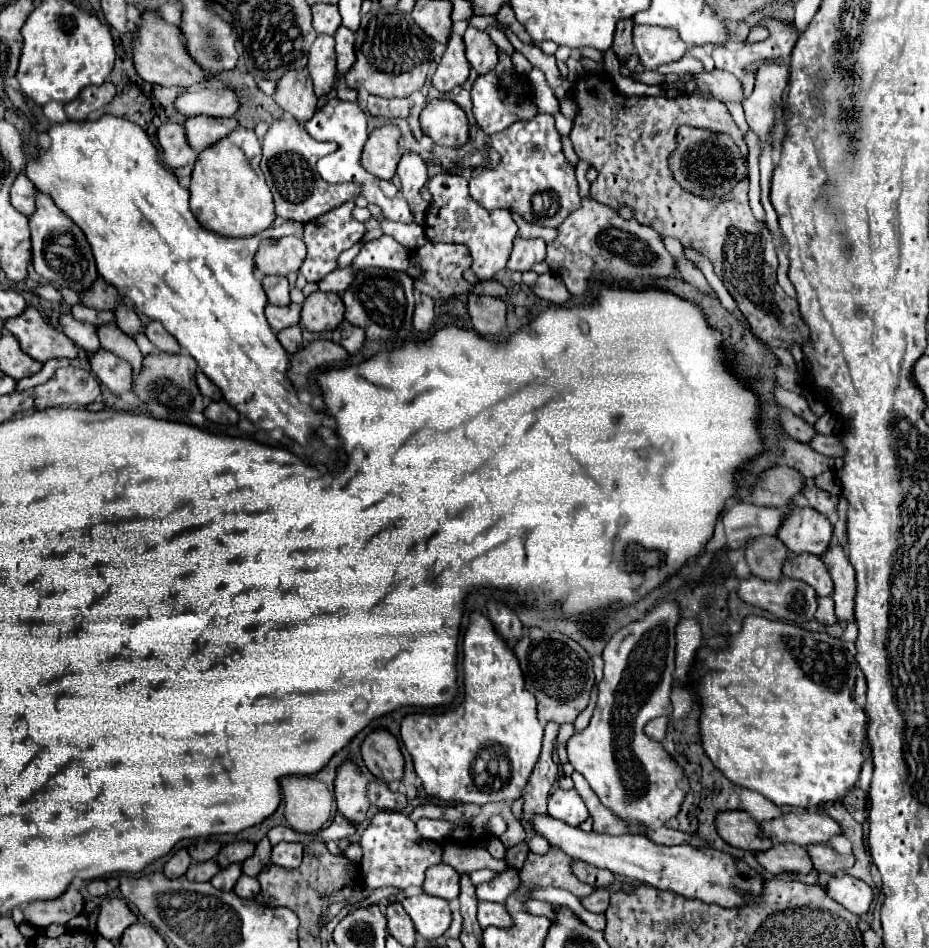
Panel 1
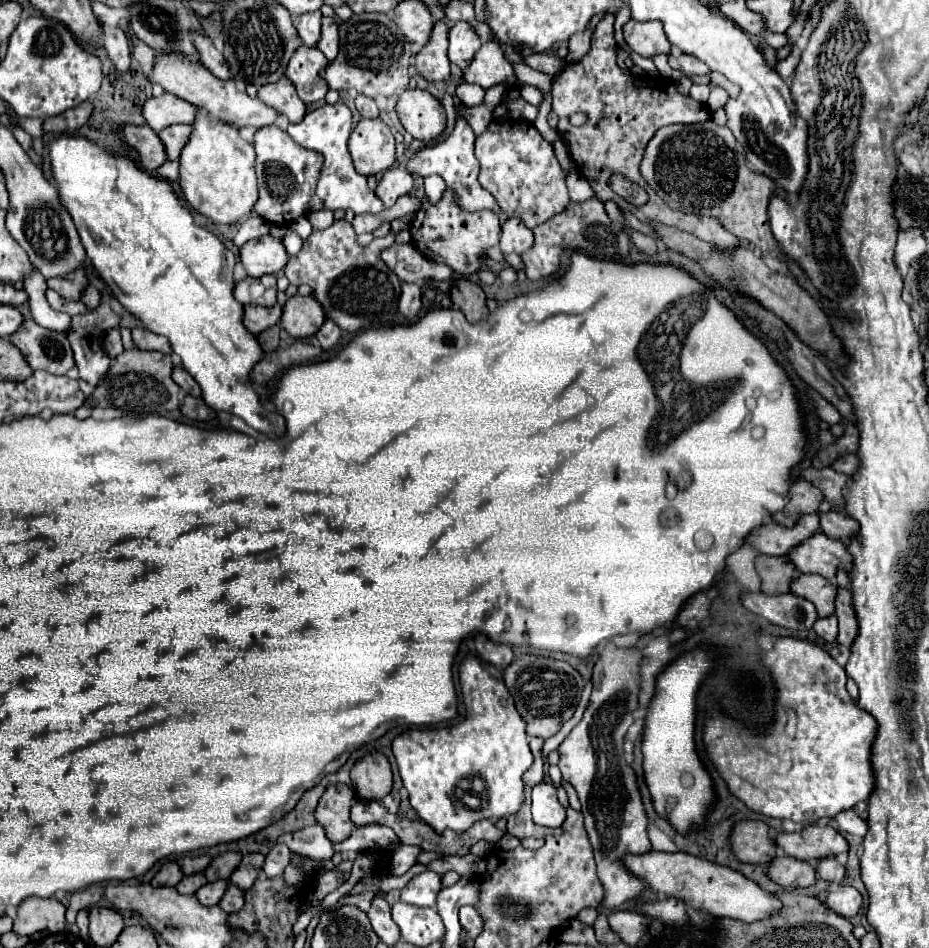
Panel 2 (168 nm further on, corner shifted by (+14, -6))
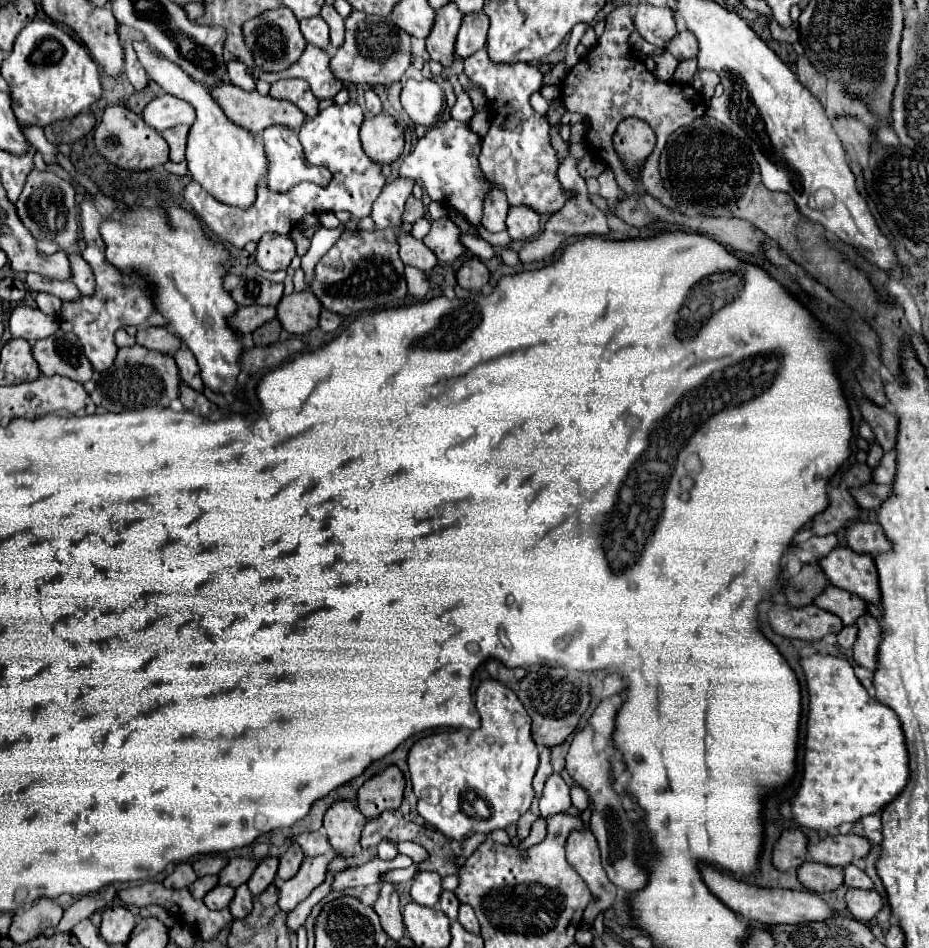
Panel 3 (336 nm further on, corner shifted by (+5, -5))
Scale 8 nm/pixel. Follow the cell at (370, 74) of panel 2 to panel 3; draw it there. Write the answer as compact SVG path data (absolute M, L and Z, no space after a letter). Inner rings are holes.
M353 11L345 19L345 43L335 51L331 59L331 71L337 79L355 85L393 85L403 79L411 65L411 35L399 29L391 19L379 15L367 15Z

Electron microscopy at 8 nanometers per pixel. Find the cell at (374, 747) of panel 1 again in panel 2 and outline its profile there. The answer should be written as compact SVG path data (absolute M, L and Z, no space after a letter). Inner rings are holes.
M372 752L352 768L352 788L358 800L380 802L392 790L392 768L382 752Z

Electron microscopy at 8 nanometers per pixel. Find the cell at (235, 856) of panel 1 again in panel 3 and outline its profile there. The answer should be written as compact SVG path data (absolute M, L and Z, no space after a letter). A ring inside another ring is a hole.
M235 857L219 873L219 885L229 885L229 887L235 887L237 889L239 885L247 883L247 879L255 871L255 867L257 867L255 861L245 859L245 857Z

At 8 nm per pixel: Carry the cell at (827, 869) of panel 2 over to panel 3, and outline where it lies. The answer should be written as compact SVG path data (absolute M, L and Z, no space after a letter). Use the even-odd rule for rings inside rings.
M847 865L843 869L843 879L845 879L847 887L859 887L859 889L871 889L873 887L873 881L865 875L865 871L861 871L855 865Z

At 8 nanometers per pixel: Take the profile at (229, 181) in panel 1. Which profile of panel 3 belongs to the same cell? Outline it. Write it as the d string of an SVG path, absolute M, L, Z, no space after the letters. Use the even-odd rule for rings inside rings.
M139 41L133 43L141 65L145 67L147 75L159 83L167 93L191 103L195 107L197 119L191 125L189 139L187 139L187 165L193 181L197 181L213 199L219 203L249 209L255 203L257 185L261 179L267 177L269 161L265 155L263 145L243 127L235 125L225 117L221 107L211 99L207 87L193 81L185 71L181 71L175 63L157 57L151 53L149 47L141 45Z

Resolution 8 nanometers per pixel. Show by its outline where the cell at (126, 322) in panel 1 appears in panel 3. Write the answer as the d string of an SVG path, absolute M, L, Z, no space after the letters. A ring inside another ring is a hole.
M69 255L71 259L71 267L73 267L73 283L77 285L77 289L83 295L93 295L95 293L95 279L93 279L93 271L91 267L83 261L81 255Z

